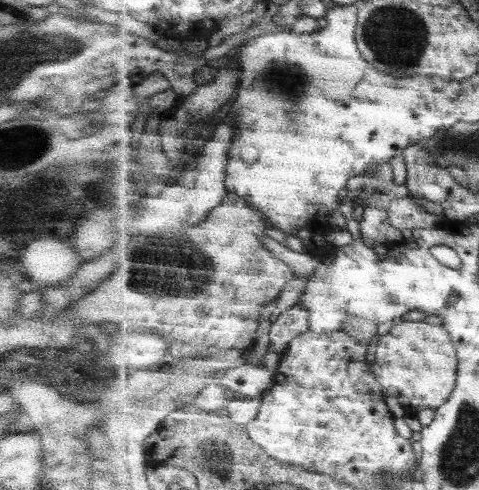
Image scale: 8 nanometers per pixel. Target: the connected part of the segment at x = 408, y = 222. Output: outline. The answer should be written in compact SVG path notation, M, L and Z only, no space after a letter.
M410 196L386 202L391 225L398 230L415 228L434 228L443 221L439 215L430 214L412 202Z

